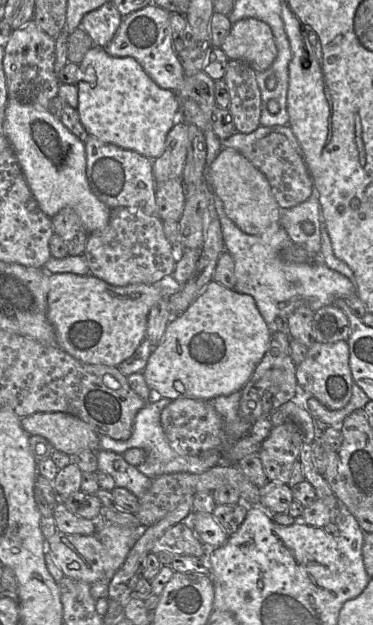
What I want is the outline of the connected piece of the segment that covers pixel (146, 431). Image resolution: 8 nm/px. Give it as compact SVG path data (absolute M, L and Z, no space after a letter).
M153 395L146 405L140 409L134 419L132 435L128 440L120 441L106 435L100 436L100 449L123 454L131 448L141 448L146 453L145 461L137 466L137 469L150 479L163 474L186 472L201 474L208 469L224 462L218 451L201 452L199 455L180 455L171 446L164 433L160 417L162 410L171 402L169 398Z

